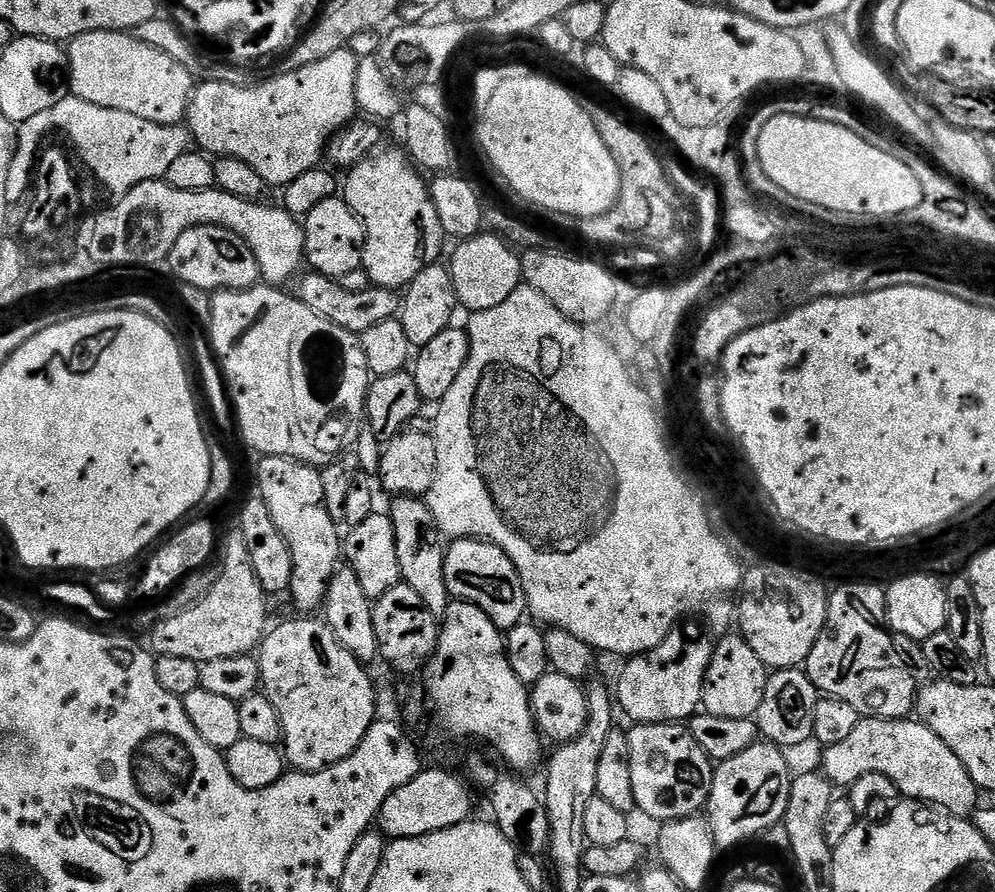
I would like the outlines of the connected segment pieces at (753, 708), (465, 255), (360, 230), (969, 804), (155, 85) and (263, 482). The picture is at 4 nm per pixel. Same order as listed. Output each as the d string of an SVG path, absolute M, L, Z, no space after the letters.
M724 634L719 639L720 641L715 641L712 650L712 661L706 670L704 699L702 701L703 711L714 714L718 718L746 718L751 720L755 717L758 706L762 706L762 694L766 694L766 682L768 681L770 670L762 662L762 658L758 658L758 654L754 654L754 650L750 650L750 646L743 636L739 634Z
M481 234L468 240L461 240L452 252L450 271L456 302L461 309L468 308L469 313L491 310L493 306L502 306L516 288L521 287L521 257L515 256L513 245L496 234Z
M339 195L326 198L326 202L314 206L310 214L303 217L304 226L304 259L307 267L314 272L321 272L331 280L342 278L342 274L350 274L361 268L364 262L364 224L356 217L354 210Z
M862 718L854 731L842 742L834 742L823 749L822 775L833 786L850 786L862 778L862 774L886 774L894 782L897 793L912 802L935 806L951 816L968 818L977 811L978 789L973 784L966 766L930 730L916 718L903 720L873 720Z
M83 32L67 41L68 87L80 99L94 106L106 106L110 110L126 110L126 114L134 114L137 118L146 118L146 122L159 124L180 124L188 114L188 99L192 96L194 77L170 54L162 54L162 50L154 50L154 46L146 46L146 42L138 42L135 35L128 32Z
M265 456L259 462L261 464L256 468L256 484L260 487L258 498L266 502L266 510L270 510L270 515L274 517L274 526L278 526L278 530L286 538L290 546L290 558L294 562L290 597L304 611L301 613L315 613L312 611L325 603L331 578L342 564L342 532L326 510L326 502L322 498L320 468L285 456Z

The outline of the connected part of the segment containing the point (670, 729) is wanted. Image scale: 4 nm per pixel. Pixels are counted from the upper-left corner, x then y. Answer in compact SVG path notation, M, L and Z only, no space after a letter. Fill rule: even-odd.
M683 723L636 724L628 732L630 778L634 781L637 809L655 822L681 820L697 815L712 793L713 761L694 742Z

